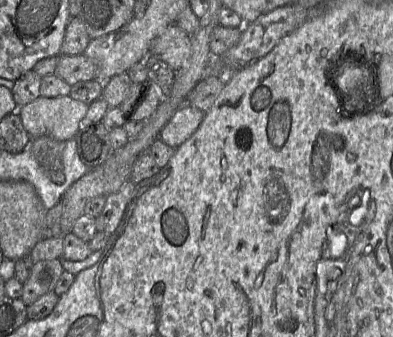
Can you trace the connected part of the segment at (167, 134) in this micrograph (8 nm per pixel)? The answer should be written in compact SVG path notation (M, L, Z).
M190 105L179 107L159 134L159 139L173 149L188 140L202 123L205 112Z

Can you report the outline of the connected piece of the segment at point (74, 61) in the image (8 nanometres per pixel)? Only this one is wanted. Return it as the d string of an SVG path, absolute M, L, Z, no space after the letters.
M83 53L59 55L54 74L72 86L80 81L96 79L97 72L94 60Z

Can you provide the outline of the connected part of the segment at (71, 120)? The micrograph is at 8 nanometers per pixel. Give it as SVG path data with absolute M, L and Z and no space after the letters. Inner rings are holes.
M70 95L57 97L39 96L19 107L19 115L31 137L48 136L67 141L76 136L89 104L73 99Z

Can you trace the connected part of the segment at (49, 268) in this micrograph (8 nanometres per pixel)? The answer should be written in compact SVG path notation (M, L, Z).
M62 259L41 260L34 263L28 280L23 284L21 299L26 306L54 288L64 271Z

